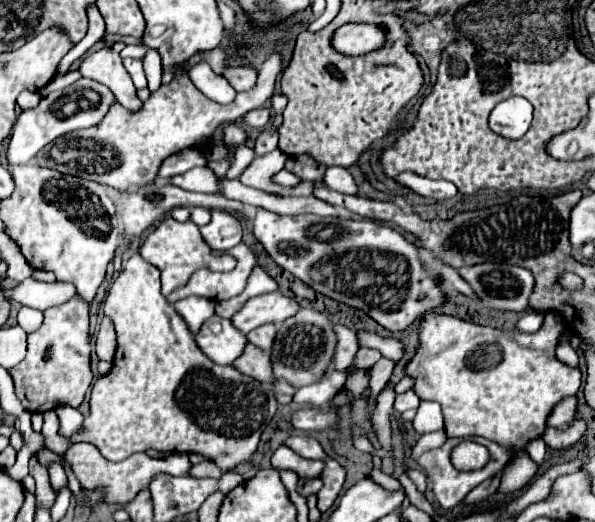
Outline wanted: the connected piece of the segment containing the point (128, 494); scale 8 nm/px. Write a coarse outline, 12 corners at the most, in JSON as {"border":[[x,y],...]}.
{"border":[[88,442],[66,450],[86,492],[124,506],[156,472],[186,476],[190,460],[136,452],[110,462]]}

